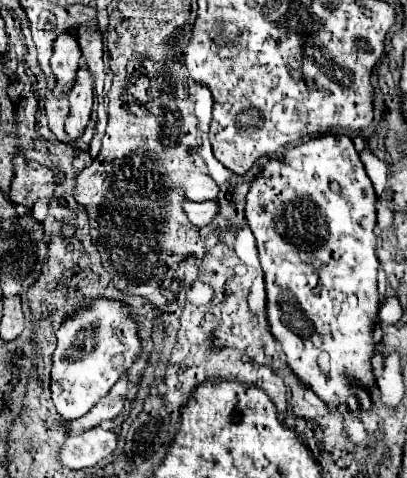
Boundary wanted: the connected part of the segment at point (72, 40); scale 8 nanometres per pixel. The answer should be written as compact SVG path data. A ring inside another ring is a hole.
M60 33L54 41L54 55L50 59L52 71L58 79L58 87L54 89L54 97L62 97L66 95L66 87L74 85L76 79L76 69L80 67L80 59L82 59L82 51L78 45L78 33Z

